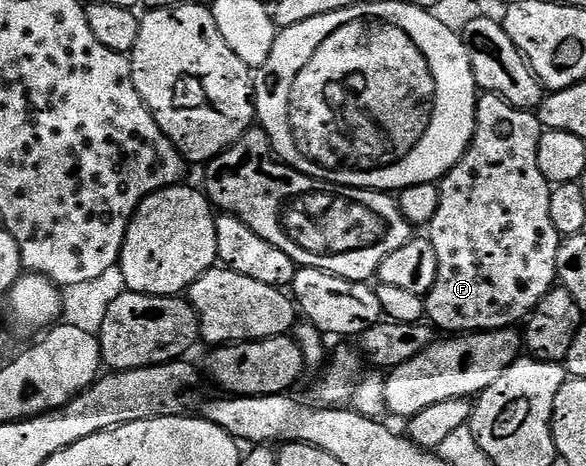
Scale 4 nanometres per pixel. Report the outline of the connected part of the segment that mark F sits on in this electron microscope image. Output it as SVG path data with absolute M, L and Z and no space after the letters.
M486 93L479 98L470 147L460 162L442 176L438 189L440 205L428 225L438 268L436 281L424 297L426 319L444 330L441 332L481 333L517 328L555 287L556 253L562 239L556 233L556 225L552 225L548 206L552 184L540 173L538 146L543 130L534 111L513 107L499 95Z

